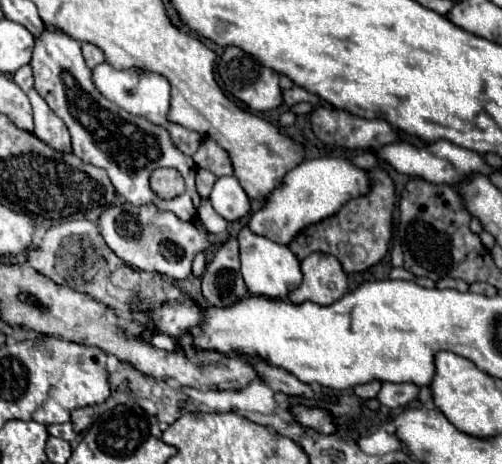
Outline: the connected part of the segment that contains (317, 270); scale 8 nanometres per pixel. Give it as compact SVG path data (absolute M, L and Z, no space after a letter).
M311 253L301 261L301 271L303 283L289 293L289 301L295 305L303 301L331 305L349 291L347 275L333 255Z

